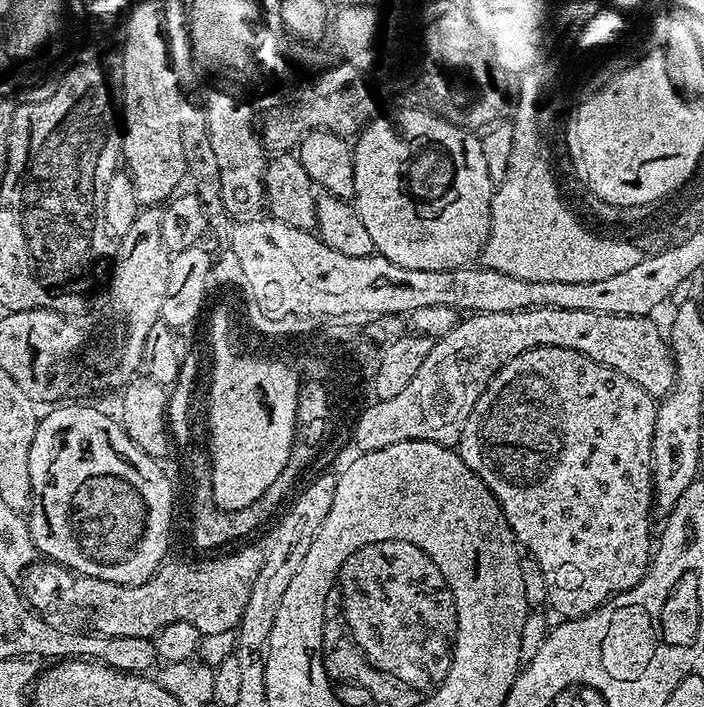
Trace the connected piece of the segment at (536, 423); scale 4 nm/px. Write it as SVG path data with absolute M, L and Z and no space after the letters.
M546 346L526 350L518 354L486 386L486 390L474 402L474 410L470 410L470 418L466 418L464 429L460 435L458 451L460 457L474 470L494 495L502 510L504 520L512 530L517 545L527 555L533 556L542 566L542 574L546 578L548 604L560 615L560 618L575 618L592 612L599 604L604 604L613 594L632 588L639 580L643 580L650 563L650 549L654 544L654 528L652 532L652 516L654 517L654 497L652 495L652 443L654 442L654 418L657 401L642 390L630 378L618 374L618 370L602 366L586 354L578 354L574 350Z

